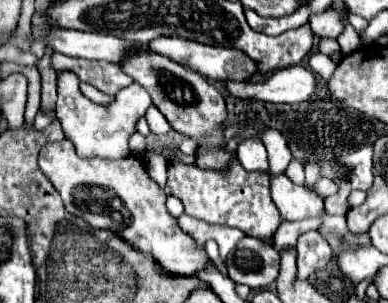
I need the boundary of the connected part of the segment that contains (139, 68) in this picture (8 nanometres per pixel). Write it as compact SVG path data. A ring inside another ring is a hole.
M160 54L134 56L134 60L126 60L126 64L120 66L126 74L130 74L138 84L142 84L148 90L154 106L166 116L166 120L176 132L194 140L204 140L204 144L196 148L196 166L226 174L234 158L234 152L228 152L224 148L226 142L222 138L222 132L224 132L224 122L228 118L228 112L222 94L198 72L188 70Z

